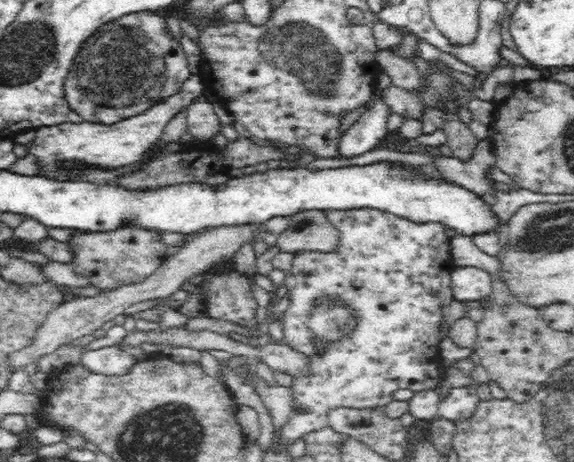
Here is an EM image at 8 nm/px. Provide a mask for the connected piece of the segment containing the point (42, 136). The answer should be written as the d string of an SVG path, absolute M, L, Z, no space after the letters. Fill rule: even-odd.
M194 75L184 82L182 89L176 95L170 95L168 99L164 99L164 103L150 107L142 115L111 124L85 121L37 128L35 129L36 138L30 145L26 145L27 155L33 157L37 167L33 175L64 183L81 181L82 176L78 174L80 167L112 171L112 169L136 164L144 158L152 145L161 139L164 126L168 121L182 108L188 107L194 99L204 96L205 92L200 75Z

